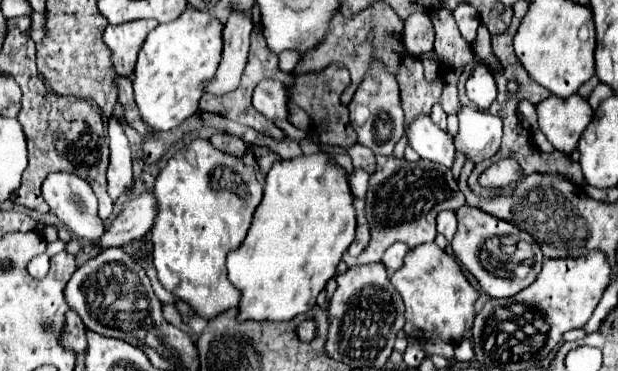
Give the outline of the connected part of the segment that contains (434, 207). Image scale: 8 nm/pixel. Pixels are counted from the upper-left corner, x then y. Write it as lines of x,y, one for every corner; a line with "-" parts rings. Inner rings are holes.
377,156
377,170
369,178
369,190
365,196
365,214
371,226
371,242
367,250
363,250
363,254
353,258
353,264
381,262
383,252
395,242
405,242
409,248
415,248
425,242
433,242
437,234
435,216
441,210
455,210
455,206
463,206
463,204
465,204
465,196
461,194
451,170
447,170
445,166
439,166
429,160
419,160
417,164
413,164
407,160
399,160
395,156
389,156
389,162
383,164
383,158
-
423,180
425,180
425,192
421,192
-
417,198
421,200
417,206
407,204

